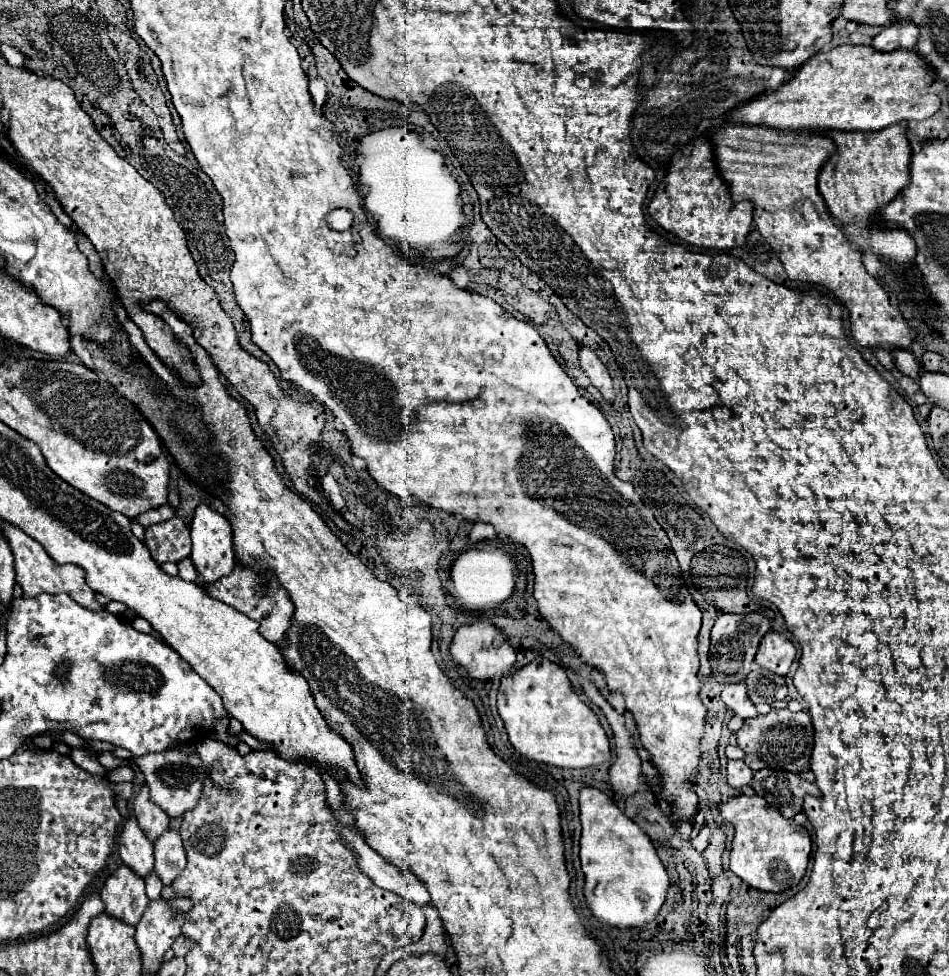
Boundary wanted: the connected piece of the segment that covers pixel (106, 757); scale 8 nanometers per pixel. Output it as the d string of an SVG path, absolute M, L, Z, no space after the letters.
M109 751L97 753L97 759L99 759L99 763L101 763L107 771L111 771L111 769L115 769L115 767L127 766L125 759L119 759L119 757L115 757L113 753L109 753Z

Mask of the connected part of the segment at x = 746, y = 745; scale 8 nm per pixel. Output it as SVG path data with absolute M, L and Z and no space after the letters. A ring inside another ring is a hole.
M771 709L767 715L757 715L747 719L743 727L735 733L737 745L747 753L745 763L753 769L783 769L791 773L809 771L811 751L813 751L813 723L809 713L791 713L789 709Z

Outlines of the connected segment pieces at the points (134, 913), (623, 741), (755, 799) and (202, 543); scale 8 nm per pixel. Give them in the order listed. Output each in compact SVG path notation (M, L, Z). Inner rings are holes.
M121 865L101 889L101 901L105 903L105 913L127 923L137 925L147 909L145 883L127 865Z
M583 681L583 691L585 691L587 699L593 701L605 713L605 717L611 725L611 731L613 731L617 759L609 769L611 785L619 795L631 797L641 789L641 775L643 773L641 773L641 759L631 745L629 731L625 729L625 719L601 697L601 693L593 681Z
M759 795L731 797L729 801L719 803L717 811L719 817L735 829L731 843L731 871L749 887L779 893L803 879L811 853L811 837L805 827L779 815L779 811Z
M199 505L195 509L193 521L191 521L191 561L199 573L199 579L203 583L215 583L215 579L227 577L235 569L235 551L233 551L233 535L231 535L231 525L225 515L213 511L209 505Z

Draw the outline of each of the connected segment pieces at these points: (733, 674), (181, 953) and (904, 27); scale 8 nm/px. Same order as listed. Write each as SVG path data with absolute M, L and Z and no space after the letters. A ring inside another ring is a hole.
M723 613L723 615L719 615L715 619L715 625L711 631L711 649L709 649L711 679L717 683L723 683L723 685L741 683L747 677L747 673L751 671L751 663L757 653L757 645L769 629L771 629L769 619L759 613L749 613L749 615Z
M179 935L177 939L175 939L175 943L173 943L173 953L175 953L175 957L185 957L187 953L189 953L189 949L193 947L193 941L191 939L187 939L187 937L183 937L183 935Z
M899 21L891 27L885 27L879 35L873 37L871 47L877 51L895 51L895 49L913 49L919 37L919 29L915 23Z

